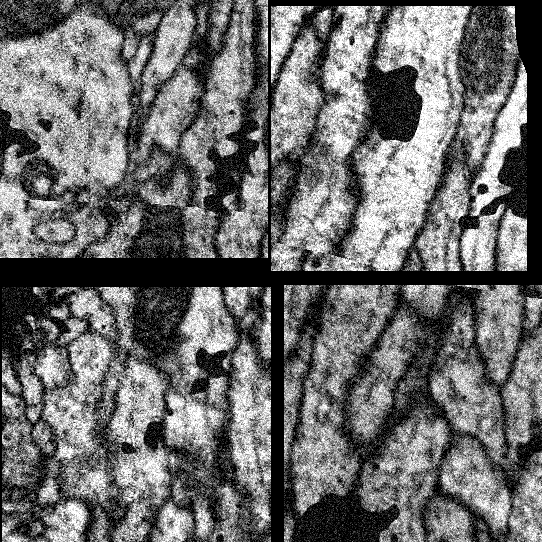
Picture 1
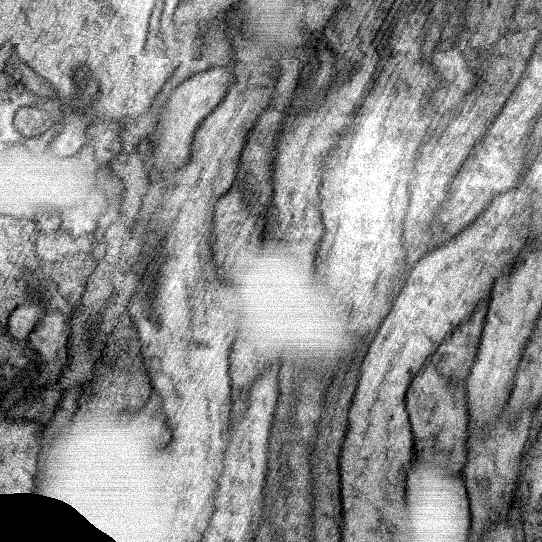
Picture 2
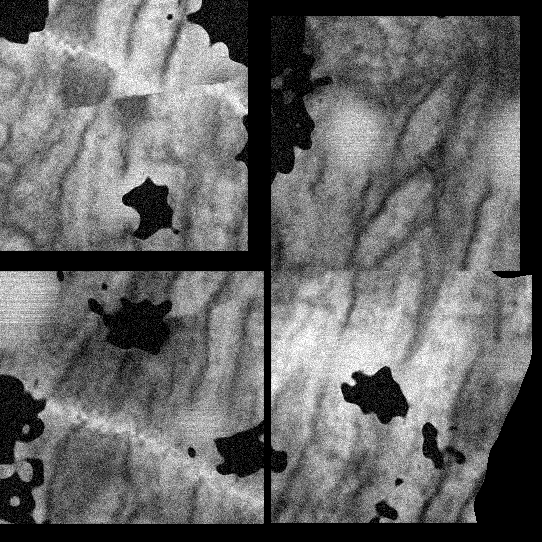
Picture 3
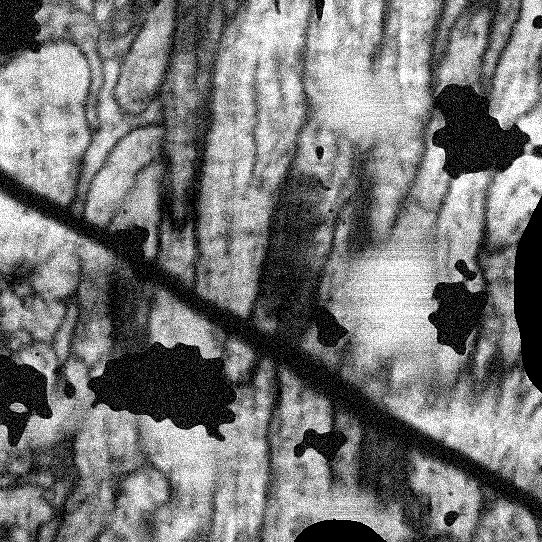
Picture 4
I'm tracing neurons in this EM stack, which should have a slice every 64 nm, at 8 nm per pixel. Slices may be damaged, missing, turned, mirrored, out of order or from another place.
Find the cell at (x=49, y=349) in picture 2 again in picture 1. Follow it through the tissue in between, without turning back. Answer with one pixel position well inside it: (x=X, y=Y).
(x=51, y=366)

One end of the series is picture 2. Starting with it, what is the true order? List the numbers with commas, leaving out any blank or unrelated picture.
2, 4, 3, 1

